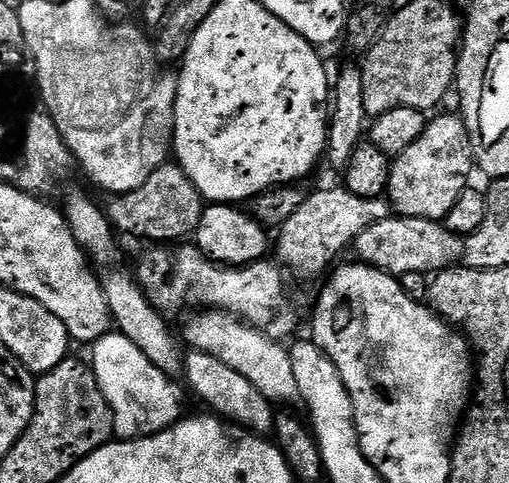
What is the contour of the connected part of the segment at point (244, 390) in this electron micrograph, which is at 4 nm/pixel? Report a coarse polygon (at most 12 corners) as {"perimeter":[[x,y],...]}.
{"perimeter":[[188,352],[185,378],[208,410],[253,433],[276,410],[245,375]]}

